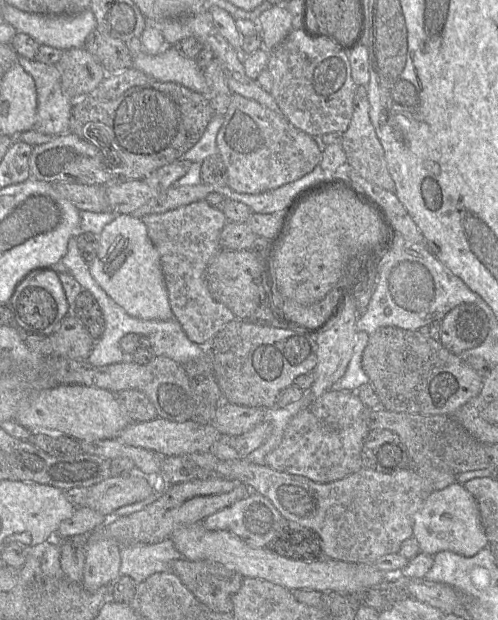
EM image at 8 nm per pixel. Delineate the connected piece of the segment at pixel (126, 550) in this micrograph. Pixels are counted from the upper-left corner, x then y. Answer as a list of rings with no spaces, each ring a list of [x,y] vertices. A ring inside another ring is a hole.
[[[165,539],[153,544],[124,546],[121,548],[120,575],[132,578],[138,586],[155,573],[170,572],[172,563],[182,558],[171,539]]]

